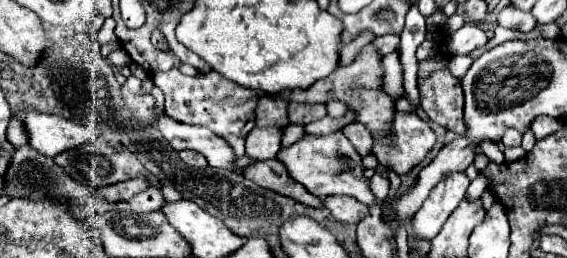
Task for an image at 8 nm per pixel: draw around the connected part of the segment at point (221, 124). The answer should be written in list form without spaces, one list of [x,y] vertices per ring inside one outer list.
[[[172,67],[166,73],[158,73],[152,77],[154,85],[166,95],[166,115],[178,123],[186,125],[202,125],[210,127],[214,133],[222,135],[238,157],[244,155],[244,139],[254,129],[254,109],[256,109],[256,91],[252,95],[248,91],[240,91],[238,85],[228,79],[214,77],[208,81],[208,75],[186,77]]]

